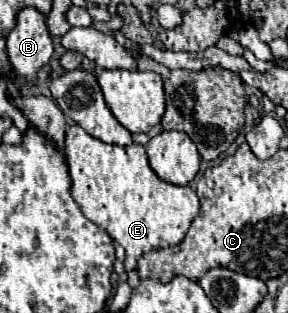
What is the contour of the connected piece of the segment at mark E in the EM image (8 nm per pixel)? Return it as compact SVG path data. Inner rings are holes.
M74 123L66 131L64 155L72 179L70 193L74 201L90 221L126 249L126 271L136 269L136 261L144 251L178 245L200 213L196 193L190 187L162 181L148 165L142 145L108 145Z

